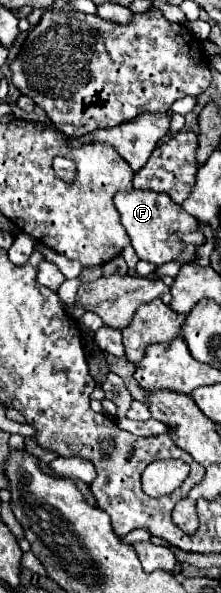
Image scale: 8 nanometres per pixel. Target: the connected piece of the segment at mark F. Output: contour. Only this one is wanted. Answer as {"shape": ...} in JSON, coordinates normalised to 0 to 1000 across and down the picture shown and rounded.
{"shape":[[[593,320],[593,324],[529,327],[520,347],[548,361],[548,378],[566,381],[593,401],[593,415],[611,418],[629,438],[683,442],[701,449],[756,445],[774,438],[810,445],[882,442],[882,425],[919,411],[928,398],[900,388],[891,368],[846,361],[756,327],[692,324],[692,320]]]}

